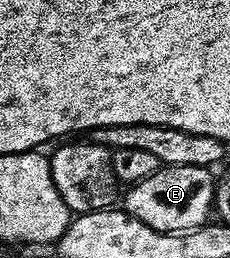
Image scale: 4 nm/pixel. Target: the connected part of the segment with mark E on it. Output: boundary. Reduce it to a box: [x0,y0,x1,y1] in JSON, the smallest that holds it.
[122,165,214,233]

